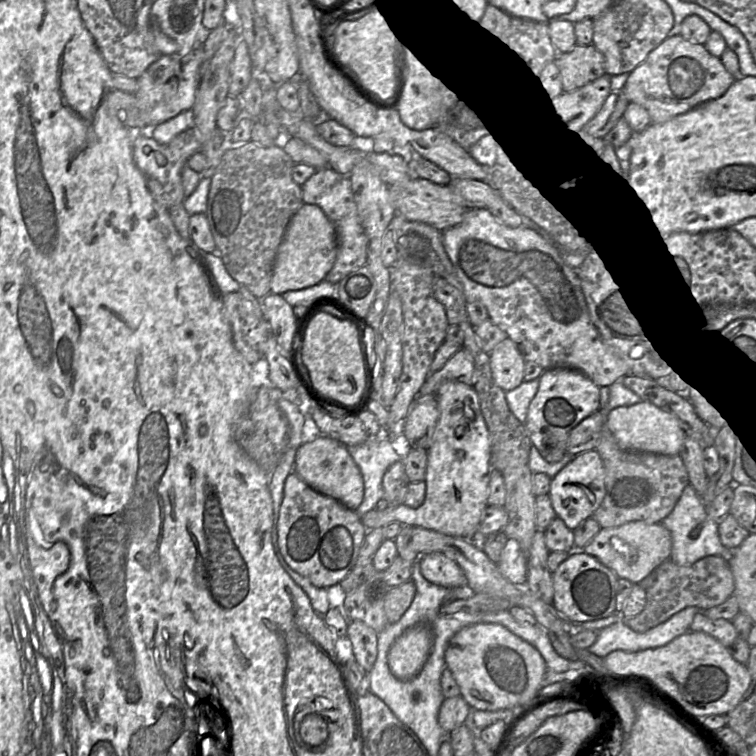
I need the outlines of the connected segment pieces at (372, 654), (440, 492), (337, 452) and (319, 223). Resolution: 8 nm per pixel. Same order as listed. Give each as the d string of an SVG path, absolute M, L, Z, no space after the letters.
M359 620L349 621L347 637L359 666L369 672L377 657L378 633Z
M447 381L439 388L436 397L440 417L428 449L424 503L418 508L410 508L403 503L389 506L382 511L371 510L361 517L361 522L367 530L399 522L448 536L473 540L476 538L478 526L488 507L489 483L494 469L491 464L490 434L473 386Z
M322 434L298 448L294 472L314 490L336 499L349 509L356 510L364 499L363 477L347 446L327 435Z
M303 203L291 218L280 243L270 282L270 291L283 294L314 286L332 269L338 253L338 238L334 224L315 204Z

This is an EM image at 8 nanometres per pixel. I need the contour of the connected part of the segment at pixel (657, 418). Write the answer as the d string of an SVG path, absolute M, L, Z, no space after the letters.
M649 401L610 410L607 413L606 426L619 446L629 451L679 455L686 437L683 425L676 415Z

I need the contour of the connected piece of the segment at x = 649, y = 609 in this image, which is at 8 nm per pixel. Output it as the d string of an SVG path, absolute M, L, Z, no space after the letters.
M709 555L684 566L669 558L655 571L656 579L653 585L645 589L646 605L643 611L636 616L621 616L621 620L636 632L646 632L688 606L706 611L723 603L735 591L735 579L730 562L720 555Z

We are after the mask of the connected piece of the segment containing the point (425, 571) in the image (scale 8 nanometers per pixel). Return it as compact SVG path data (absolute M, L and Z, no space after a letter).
M443 553L421 555L418 559L423 577L447 589L466 588L467 579L460 566Z

